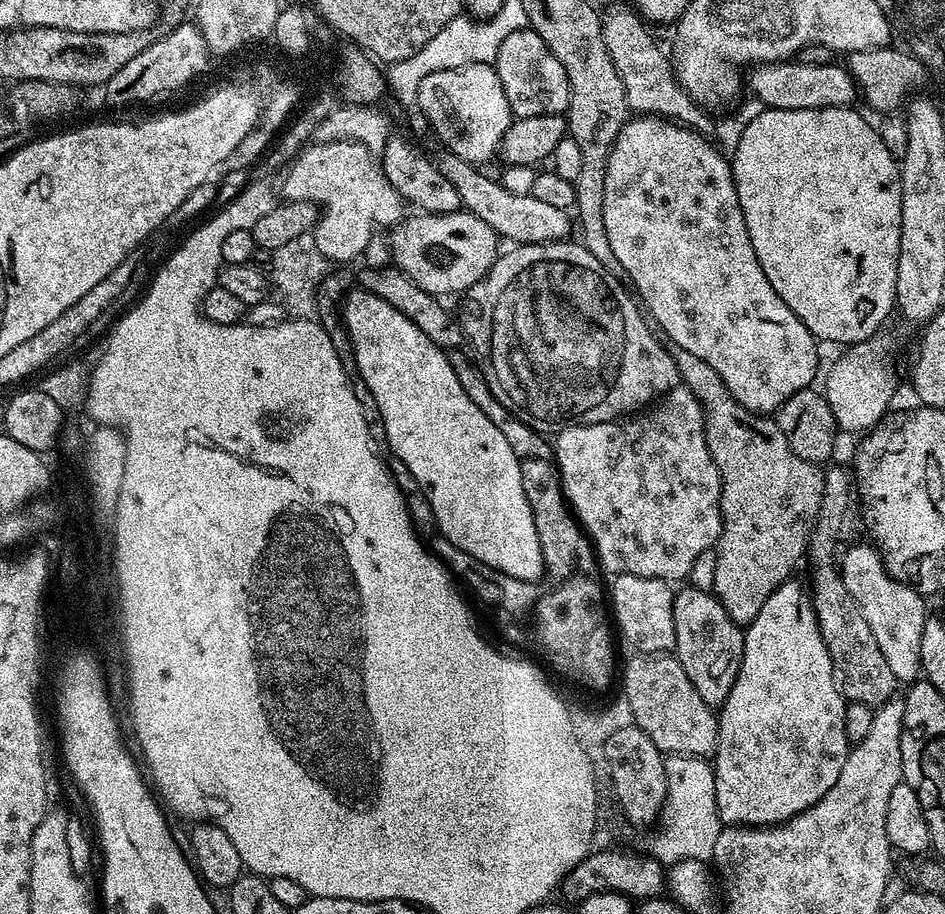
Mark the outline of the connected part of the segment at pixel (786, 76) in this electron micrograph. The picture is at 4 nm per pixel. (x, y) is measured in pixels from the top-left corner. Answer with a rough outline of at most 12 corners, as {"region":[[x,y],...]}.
{"region":[[843,63],[757,64],[746,88],[764,108],[850,108]]}

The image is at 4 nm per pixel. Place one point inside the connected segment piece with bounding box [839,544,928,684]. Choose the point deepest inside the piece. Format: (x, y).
(895, 611)

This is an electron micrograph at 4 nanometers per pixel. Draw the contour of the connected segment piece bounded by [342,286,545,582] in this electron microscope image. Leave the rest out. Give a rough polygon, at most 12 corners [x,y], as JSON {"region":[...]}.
{"region":[[356,286],[344,328],[439,535],[545,575],[521,457],[449,353]]}

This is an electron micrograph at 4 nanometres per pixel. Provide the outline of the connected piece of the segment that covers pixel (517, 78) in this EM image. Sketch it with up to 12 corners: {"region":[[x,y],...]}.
{"region":[[531,28],[494,61],[513,117],[568,111],[562,62]]}

